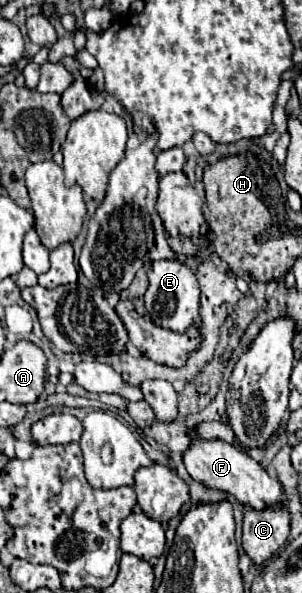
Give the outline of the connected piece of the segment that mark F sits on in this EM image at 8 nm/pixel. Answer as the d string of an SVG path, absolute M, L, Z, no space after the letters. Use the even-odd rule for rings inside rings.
M191 428L187 432L187 438L189 438L189 448L183 452L183 462L193 480L199 480L199 482L207 484L209 488L219 488L219 490L235 496L241 504L247 504L255 510L263 510L267 506L281 502L283 488L281 488L279 480L269 476L267 470L257 460L253 460L247 452L243 452L243 450L235 448L233 444L223 442L219 438L205 440L205 438L197 436L195 428Z

